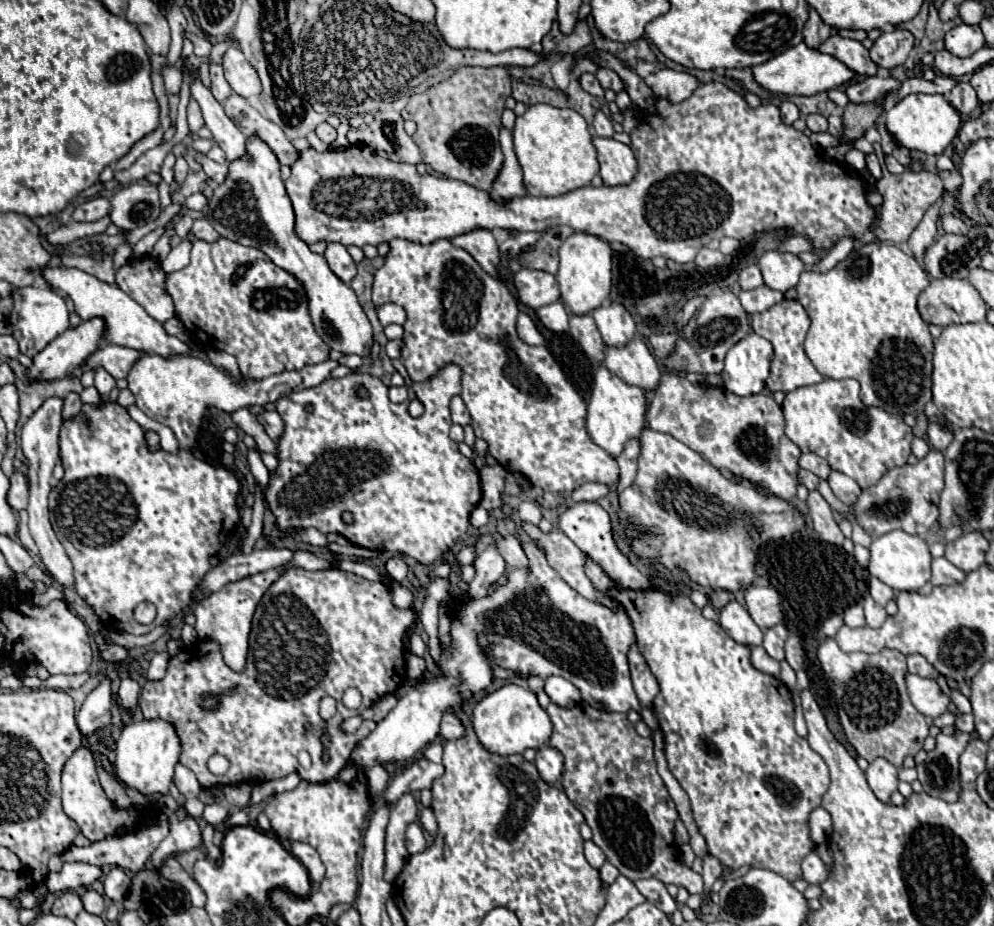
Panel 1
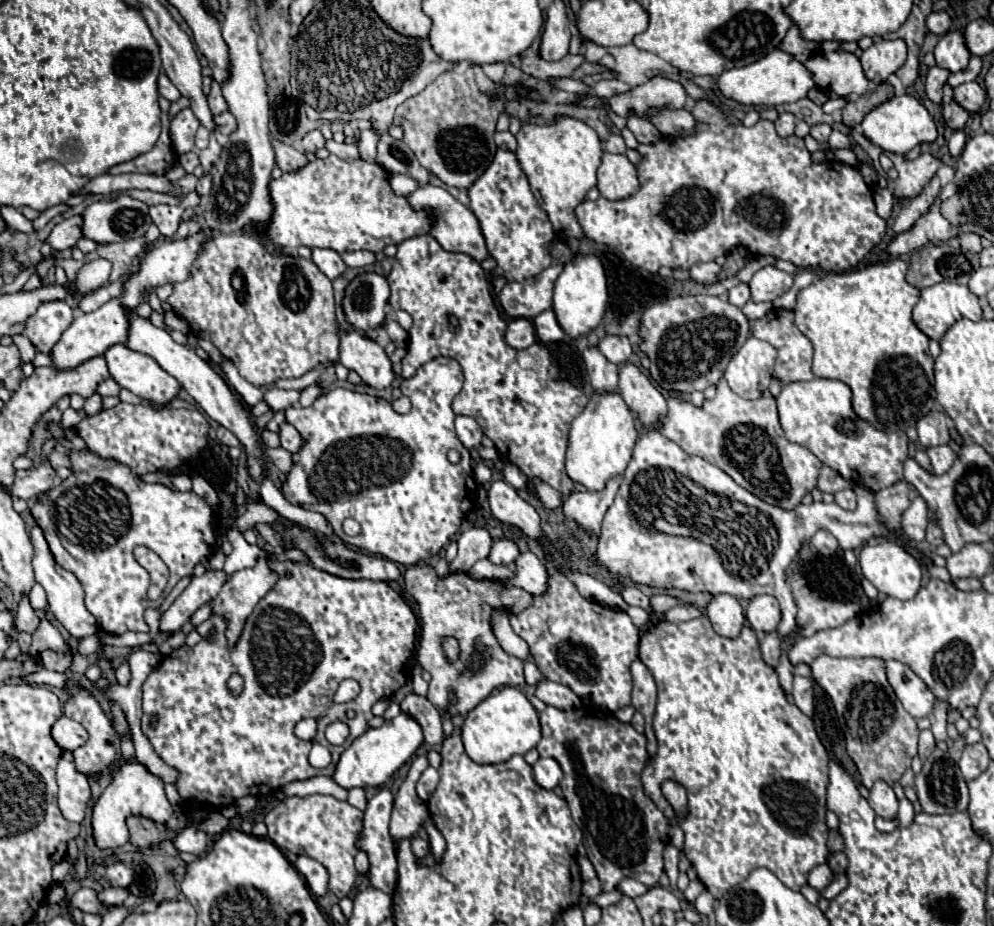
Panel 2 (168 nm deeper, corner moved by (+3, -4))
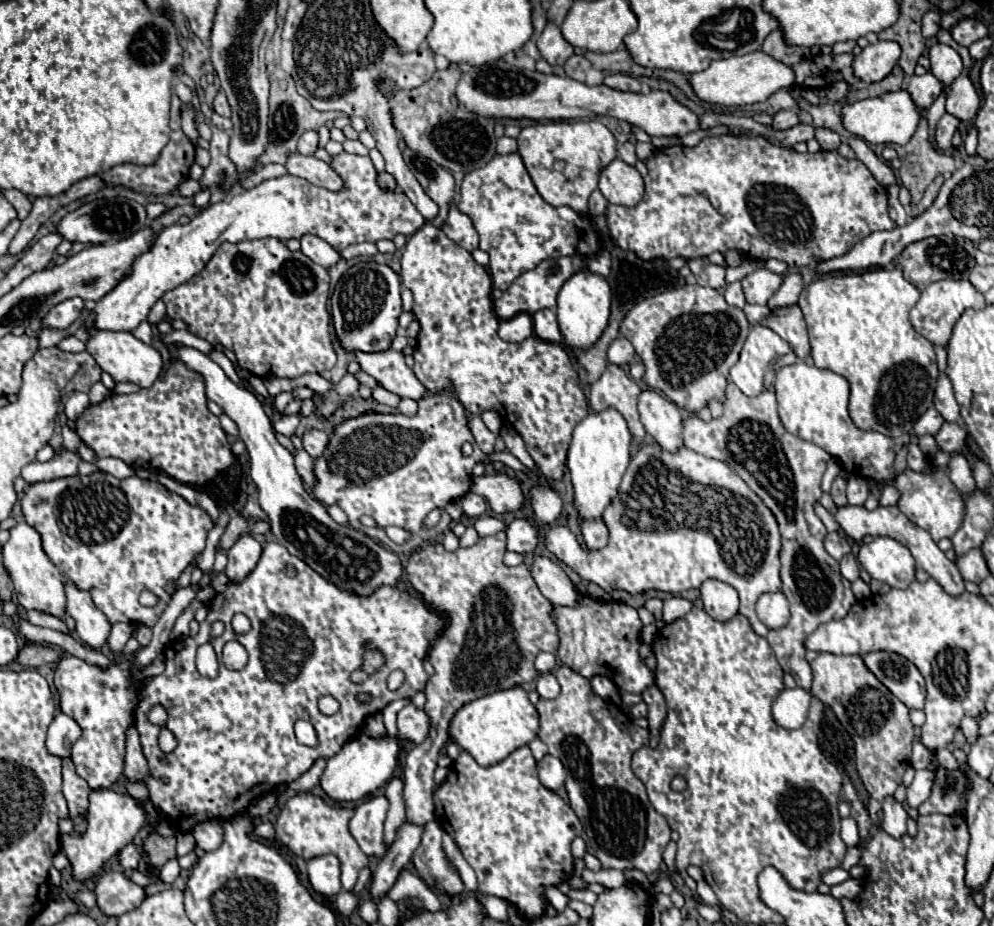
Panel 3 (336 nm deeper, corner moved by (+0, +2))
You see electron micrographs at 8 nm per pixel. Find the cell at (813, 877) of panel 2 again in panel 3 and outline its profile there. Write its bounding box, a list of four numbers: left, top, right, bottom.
[823,867,851,885]

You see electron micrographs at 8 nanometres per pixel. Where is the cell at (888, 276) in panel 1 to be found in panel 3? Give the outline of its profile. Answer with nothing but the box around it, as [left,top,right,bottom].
[799,267,937,437]

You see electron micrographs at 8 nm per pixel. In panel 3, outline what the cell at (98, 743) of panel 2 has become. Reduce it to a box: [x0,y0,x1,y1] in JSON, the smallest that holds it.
[53,585,199,789]

